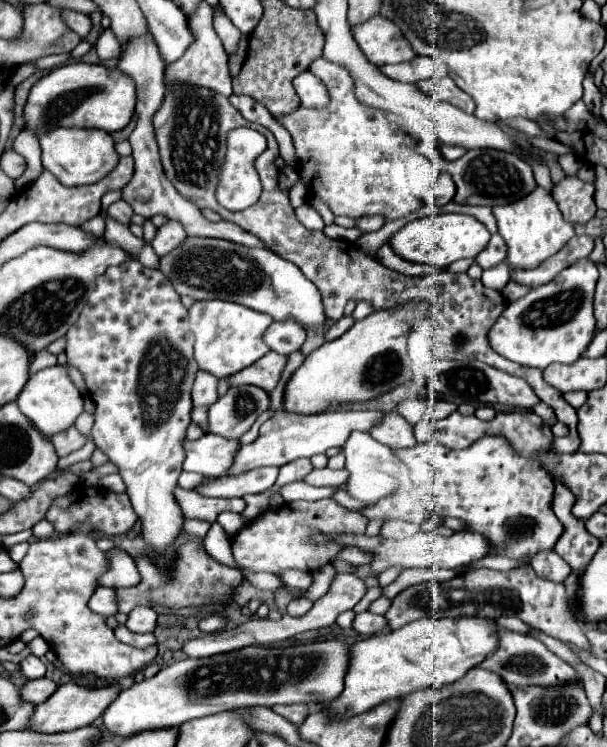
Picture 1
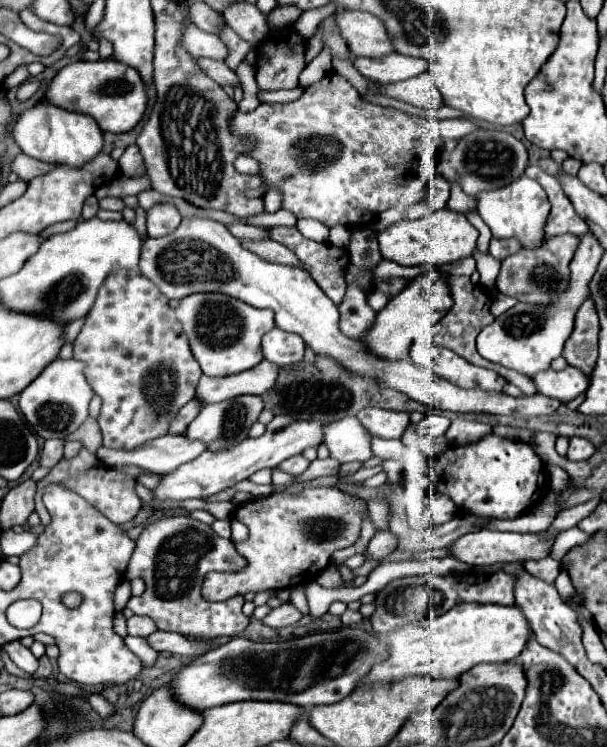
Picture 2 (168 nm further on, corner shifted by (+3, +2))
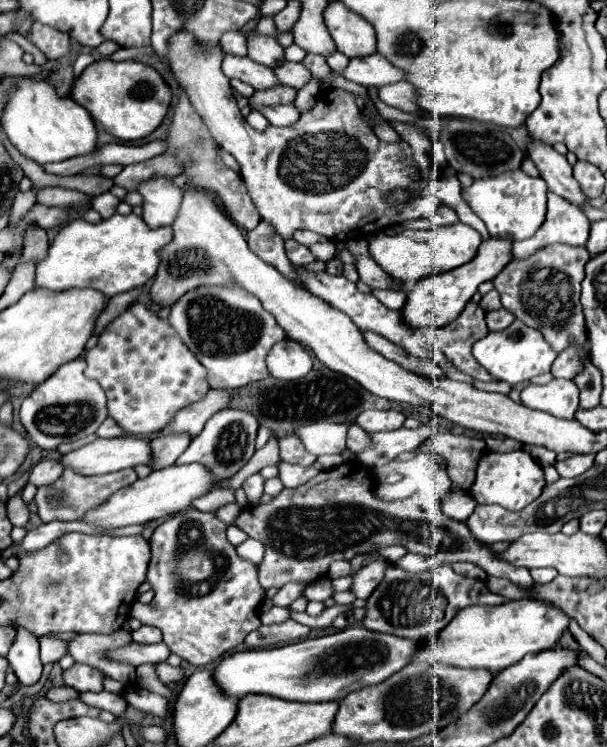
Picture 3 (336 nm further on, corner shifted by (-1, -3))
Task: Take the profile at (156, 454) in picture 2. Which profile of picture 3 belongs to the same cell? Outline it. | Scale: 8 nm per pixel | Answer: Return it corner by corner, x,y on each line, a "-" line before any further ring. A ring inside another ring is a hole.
96,439
76,451
60,457
64,467
72,467
80,475
112,473
126,467
148,465
150,445
142,439

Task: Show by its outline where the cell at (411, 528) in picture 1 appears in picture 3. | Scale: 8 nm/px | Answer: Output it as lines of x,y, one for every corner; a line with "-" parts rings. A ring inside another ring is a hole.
378,559
370,565
364,565
358,573
352,575
352,587
350,591
356,595
356,599
368,599
368,595
378,587
378,583
384,577
384,559

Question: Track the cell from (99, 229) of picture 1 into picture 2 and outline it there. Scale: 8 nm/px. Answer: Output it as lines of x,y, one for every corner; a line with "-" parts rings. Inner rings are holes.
69,220
69,221
53,224
48,228
44,229
44,232
42,232
42,236
51,236
54,234
67,232
72,228
74,228
76,224
77,221
75,220

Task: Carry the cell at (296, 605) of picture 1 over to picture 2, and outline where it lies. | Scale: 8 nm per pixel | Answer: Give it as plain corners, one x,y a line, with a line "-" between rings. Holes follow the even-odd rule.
284,602
282,606
272,608
272,612
262,622
272,628
282,628
282,626
296,624
300,618
302,618
302,612
292,602

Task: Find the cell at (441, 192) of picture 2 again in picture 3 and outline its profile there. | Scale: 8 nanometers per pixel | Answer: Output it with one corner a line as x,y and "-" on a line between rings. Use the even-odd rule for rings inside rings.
440,205
440,209
430,217
430,223
436,227
436,225
440,225
440,227
446,227
446,225
452,225
452,223
458,223
460,219
458,219
458,215
456,215
456,211
454,209
450,209
448,205

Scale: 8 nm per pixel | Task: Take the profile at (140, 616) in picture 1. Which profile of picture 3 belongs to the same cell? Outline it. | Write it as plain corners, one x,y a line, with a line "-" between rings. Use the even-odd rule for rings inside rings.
142,625
138,631
132,631
132,639
136,643
160,643
162,641
162,633
156,627

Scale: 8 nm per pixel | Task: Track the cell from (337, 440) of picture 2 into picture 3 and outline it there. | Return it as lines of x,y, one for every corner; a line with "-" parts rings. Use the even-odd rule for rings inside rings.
308,423
294,433
308,453
320,457
342,453
346,449
346,429
348,425
344,423

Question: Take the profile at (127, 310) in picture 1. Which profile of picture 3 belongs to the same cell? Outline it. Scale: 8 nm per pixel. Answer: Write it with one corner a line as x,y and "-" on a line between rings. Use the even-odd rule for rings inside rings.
134,303
128,307
124,315
114,319
106,331
100,335
100,341
94,349
86,353
86,375
90,379
96,379
108,397
108,415
126,431
132,435
146,435
164,429
176,411
182,407
200,401
208,393
208,381
206,371
200,367
200,361
184,347
176,331
168,325
166,319
158,319
158,315
148,309
146,305

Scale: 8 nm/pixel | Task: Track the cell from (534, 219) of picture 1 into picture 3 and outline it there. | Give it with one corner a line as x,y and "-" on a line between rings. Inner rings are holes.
522,169
506,171
504,175
492,175
488,179
474,179
474,183
462,189
464,201
470,209
486,223
486,229
492,237
500,239
528,239
546,217
546,183
540,177
530,177

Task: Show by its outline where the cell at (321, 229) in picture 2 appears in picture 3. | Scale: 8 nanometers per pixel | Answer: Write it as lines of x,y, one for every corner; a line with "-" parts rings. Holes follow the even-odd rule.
326,241
326,243
316,243
316,245
310,247
310,251
312,251
312,255
314,255
318,261
324,261
324,263
336,257
336,245
330,243
330,241

